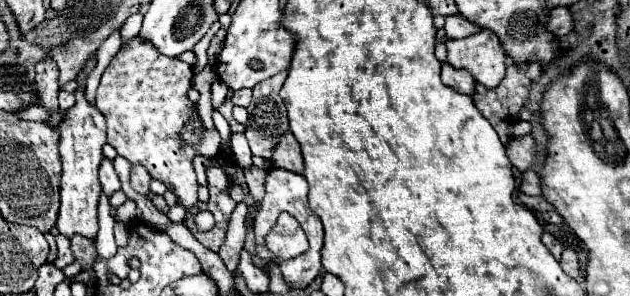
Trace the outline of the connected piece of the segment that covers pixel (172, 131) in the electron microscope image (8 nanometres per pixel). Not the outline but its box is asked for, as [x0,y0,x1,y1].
[95,38,221,212]

